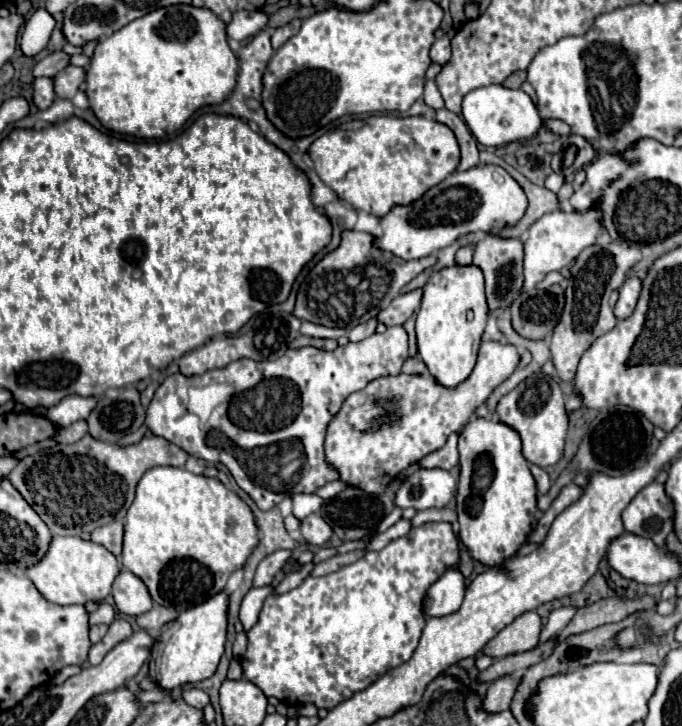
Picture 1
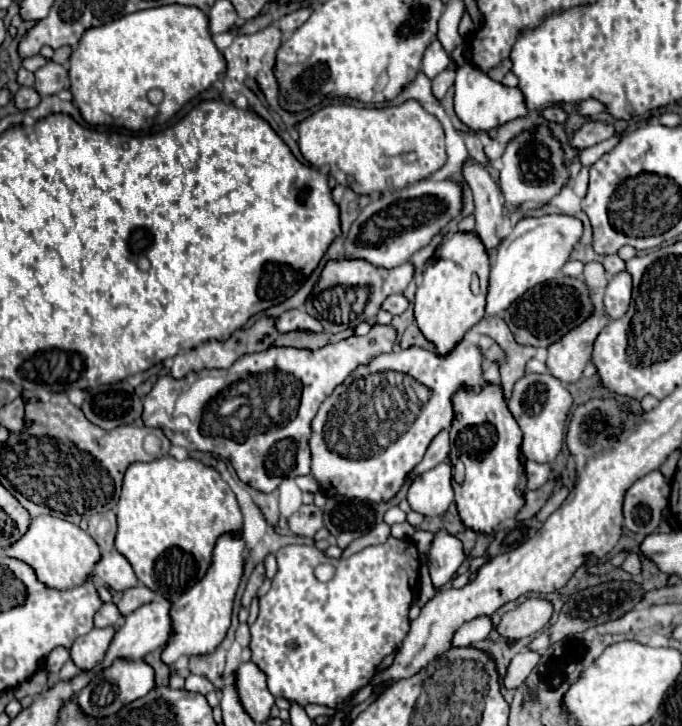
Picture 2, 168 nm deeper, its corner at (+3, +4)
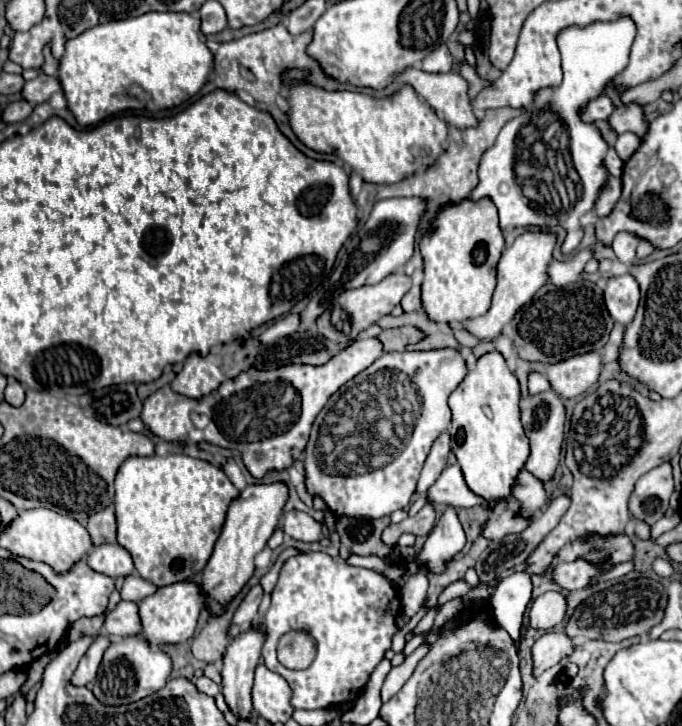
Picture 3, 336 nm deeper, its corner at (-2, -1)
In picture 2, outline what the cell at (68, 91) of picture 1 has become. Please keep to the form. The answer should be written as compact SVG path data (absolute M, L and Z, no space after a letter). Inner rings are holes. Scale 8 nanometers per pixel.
M47 62L39 70L35 70L33 88L39 92L39 96L61 92L63 88L67 88L67 70L61 64Z

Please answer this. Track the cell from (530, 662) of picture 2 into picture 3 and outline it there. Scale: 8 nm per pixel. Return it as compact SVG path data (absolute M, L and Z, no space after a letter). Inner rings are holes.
M546 633L542 635L534 647L532 647L532 661L534 661L534 677L538 677L542 671L550 669L558 661L562 661L566 655L572 653L572 643L564 633Z

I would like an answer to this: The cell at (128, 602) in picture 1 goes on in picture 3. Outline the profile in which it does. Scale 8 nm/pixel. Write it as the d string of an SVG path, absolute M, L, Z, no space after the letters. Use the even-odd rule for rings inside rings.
M100 545L92 547L88 555L88 565L108 577L128 577L134 573L134 563L130 553L120 545Z

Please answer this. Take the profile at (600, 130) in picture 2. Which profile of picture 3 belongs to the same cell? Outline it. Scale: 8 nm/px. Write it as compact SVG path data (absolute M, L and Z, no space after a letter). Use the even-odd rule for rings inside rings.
M620 105L614 109L614 113L606 121L612 127L612 131L618 135L632 131L638 137L644 137L646 129L648 129L648 125L644 123L642 107L638 107L638 105Z

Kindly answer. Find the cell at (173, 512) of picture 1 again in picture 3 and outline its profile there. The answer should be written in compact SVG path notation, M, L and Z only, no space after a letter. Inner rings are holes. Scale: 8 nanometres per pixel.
M174 453L168 457L128 457L116 475L114 503L118 519L118 543L132 555L138 575L152 585L162 587L178 581L194 581L210 559L230 501L234 501L238 493L240 491L230 483L222 469L202 459L192 459L184 453Z

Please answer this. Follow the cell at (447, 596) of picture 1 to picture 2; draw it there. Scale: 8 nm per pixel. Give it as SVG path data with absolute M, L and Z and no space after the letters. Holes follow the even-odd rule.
M443 528L437 530L433 534L431 548L427 554L427 568L431 574L433 586L439 588L445 582L449 582L463 560L465 560L465 552L463 552L461 540Z

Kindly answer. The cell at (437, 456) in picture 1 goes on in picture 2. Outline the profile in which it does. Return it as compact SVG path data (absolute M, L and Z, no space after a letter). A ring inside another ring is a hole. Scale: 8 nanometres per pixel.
M441 430L441 432L433 438L433 442L429 444L423 460L415 466L413 472L419 476L419 474L423 474L423 472L435 468L435 466L441 464L441 462L447 462L447 460L449 460L449 432L447 432L447 430Z

